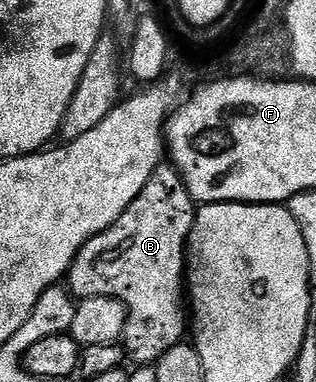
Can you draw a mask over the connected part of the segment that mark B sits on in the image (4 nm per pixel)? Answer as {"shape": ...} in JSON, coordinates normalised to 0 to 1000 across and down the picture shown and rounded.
{"shape":[[[516,424],[481,455],[481,466],[456,487],[449,505],[430,518],[430,529],[418,529],[418,539],[405,539],[405,550],[392,550],[392,560],[380,560],[380,571],[367,571],[367,581],[354,581],[354,592],[342,592],[342,602],[329,602],[316,613],[304,613],[282,634],[247,657],[241,675],[228,686],[215,715],[215,751],[237,777],[275,785],[294,775],[342,775],[358,785],[373,785],[399,804],[399,866],[392,872],[392,908],[405,924],[408,940],[437,958],[484,958],[500,950],[513,935],[544,906],[579,898],[585,874],[595,869],[595,817],[582,804],[582,715],[595,699],[595,631],[601,626],[601,605],[614,589],[620,563],[620,529],[608,518],[608,508],[595,497],[595,487],[576,471],[576,455],[551,437],[547,427]]]}

